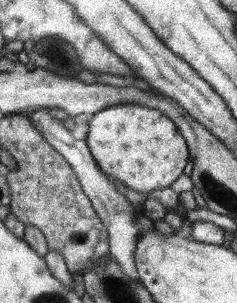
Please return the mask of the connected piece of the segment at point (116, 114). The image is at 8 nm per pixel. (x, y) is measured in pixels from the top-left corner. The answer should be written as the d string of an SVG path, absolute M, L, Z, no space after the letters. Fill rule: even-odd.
M120 104L98 111L89 121L89 135L85 142L89 145L90 153L98 167L120 179L124 185L136 192L152 192L168 188L183 174L184 167L189 161L190 150L187 141L178 130L178 127L160 111L144 107L142 104Z

